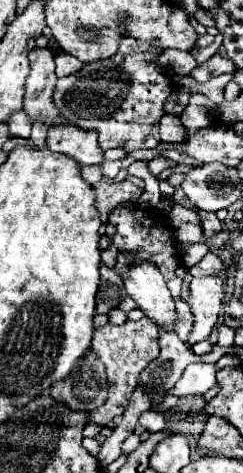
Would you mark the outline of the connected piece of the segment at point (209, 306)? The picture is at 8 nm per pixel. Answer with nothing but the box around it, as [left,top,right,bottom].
[187,274,225,344]

